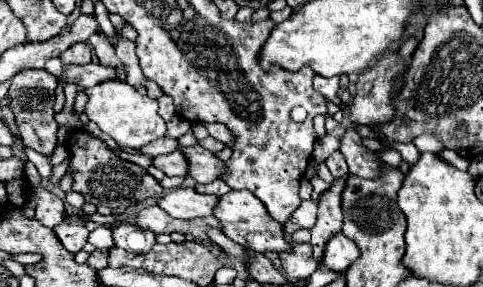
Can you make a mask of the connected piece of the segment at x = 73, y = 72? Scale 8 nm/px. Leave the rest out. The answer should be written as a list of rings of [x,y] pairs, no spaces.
[[[88,63],[88,65],[64,65],[62,67],[62,79],[64,83],[74,83],[80,87],[94,87],[96,83],[104,79],[114,79],[116,73],[112,67],[100,65],[100,63]]]

